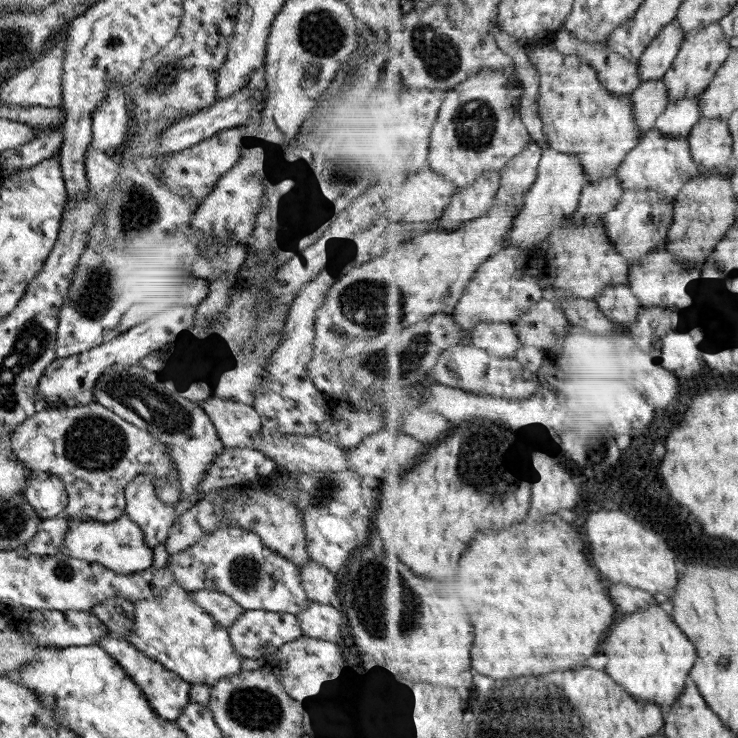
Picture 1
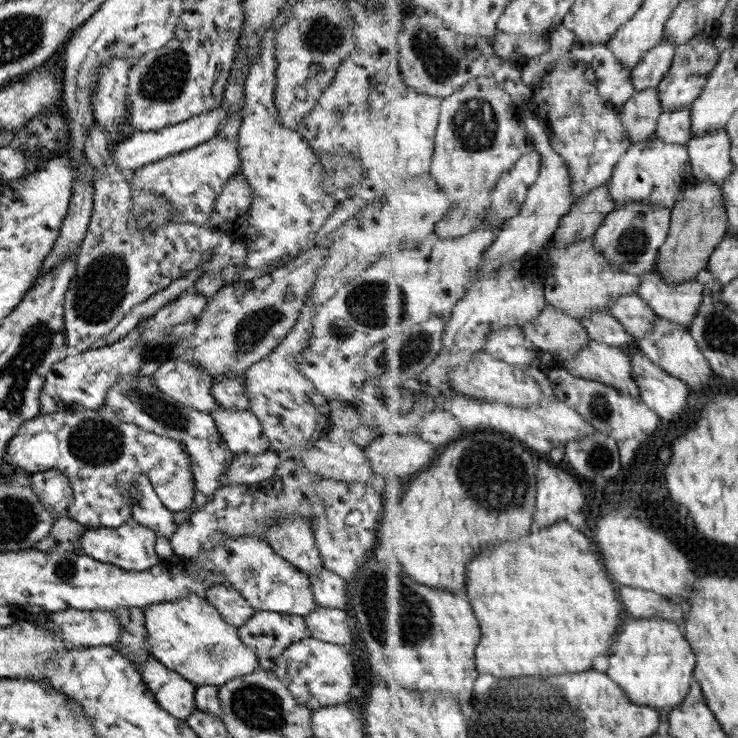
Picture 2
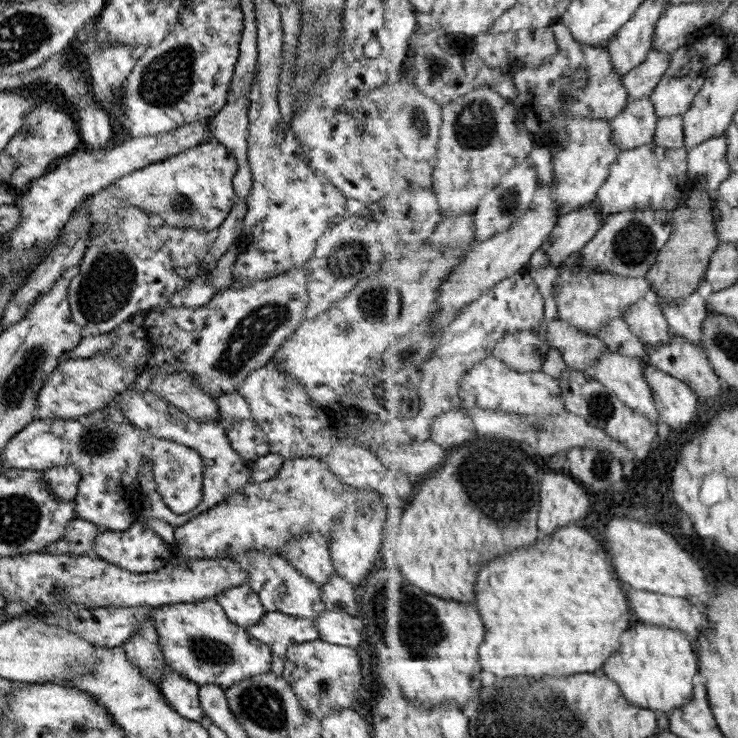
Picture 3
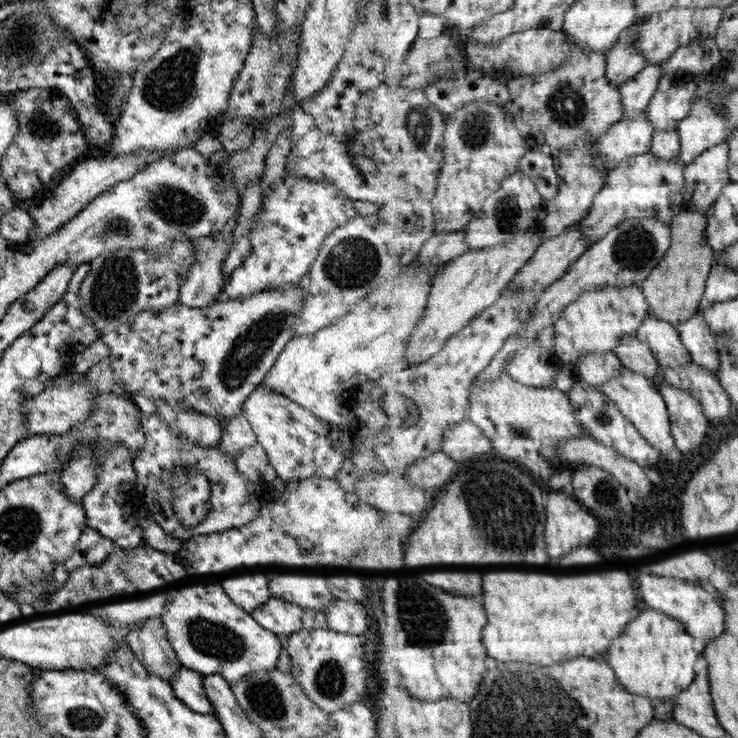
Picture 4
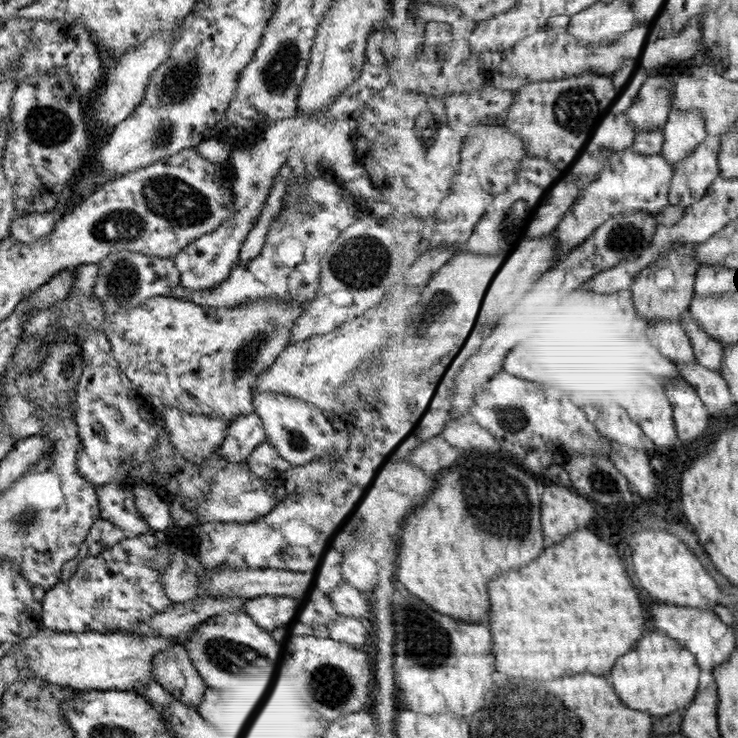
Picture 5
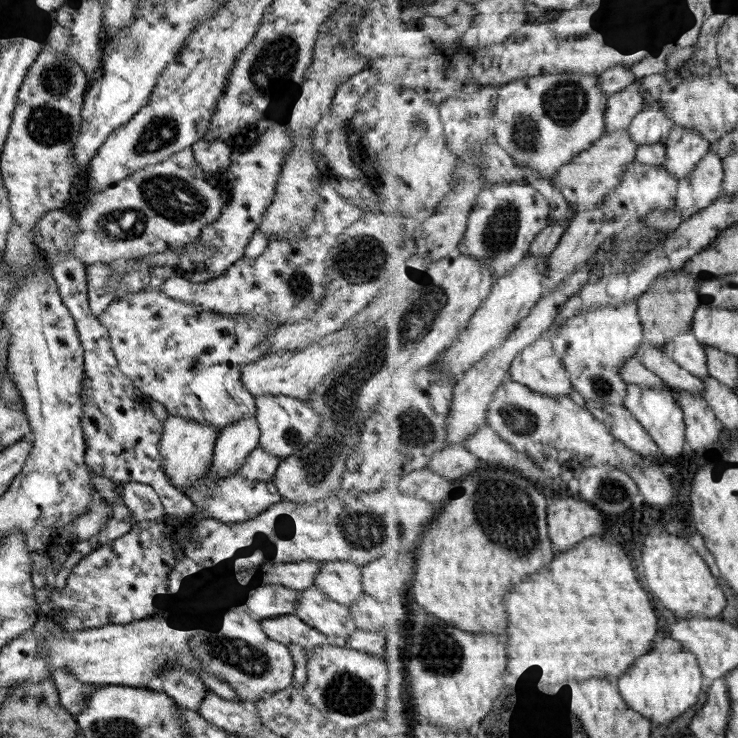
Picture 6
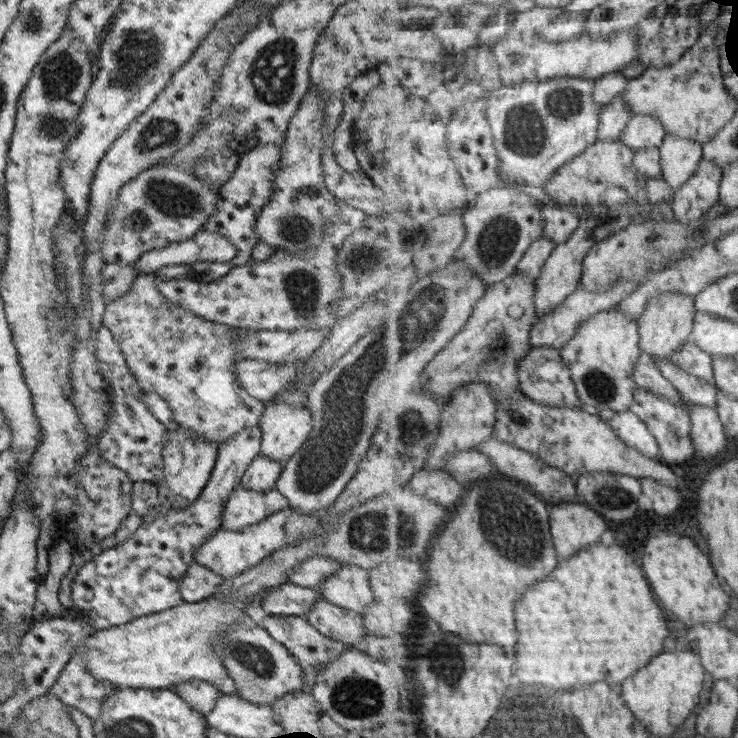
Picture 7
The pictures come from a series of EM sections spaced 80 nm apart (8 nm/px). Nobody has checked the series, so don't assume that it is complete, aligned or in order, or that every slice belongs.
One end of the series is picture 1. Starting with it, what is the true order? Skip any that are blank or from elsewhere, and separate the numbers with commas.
1, 2, 3, 4, 5, 6, 7

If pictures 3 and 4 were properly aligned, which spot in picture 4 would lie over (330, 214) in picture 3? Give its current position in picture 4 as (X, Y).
(331, 217)

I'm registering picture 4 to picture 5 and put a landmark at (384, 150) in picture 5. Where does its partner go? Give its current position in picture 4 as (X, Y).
(377, 149)

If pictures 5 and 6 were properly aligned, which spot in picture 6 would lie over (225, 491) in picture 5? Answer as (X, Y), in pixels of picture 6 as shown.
(215, 485)

